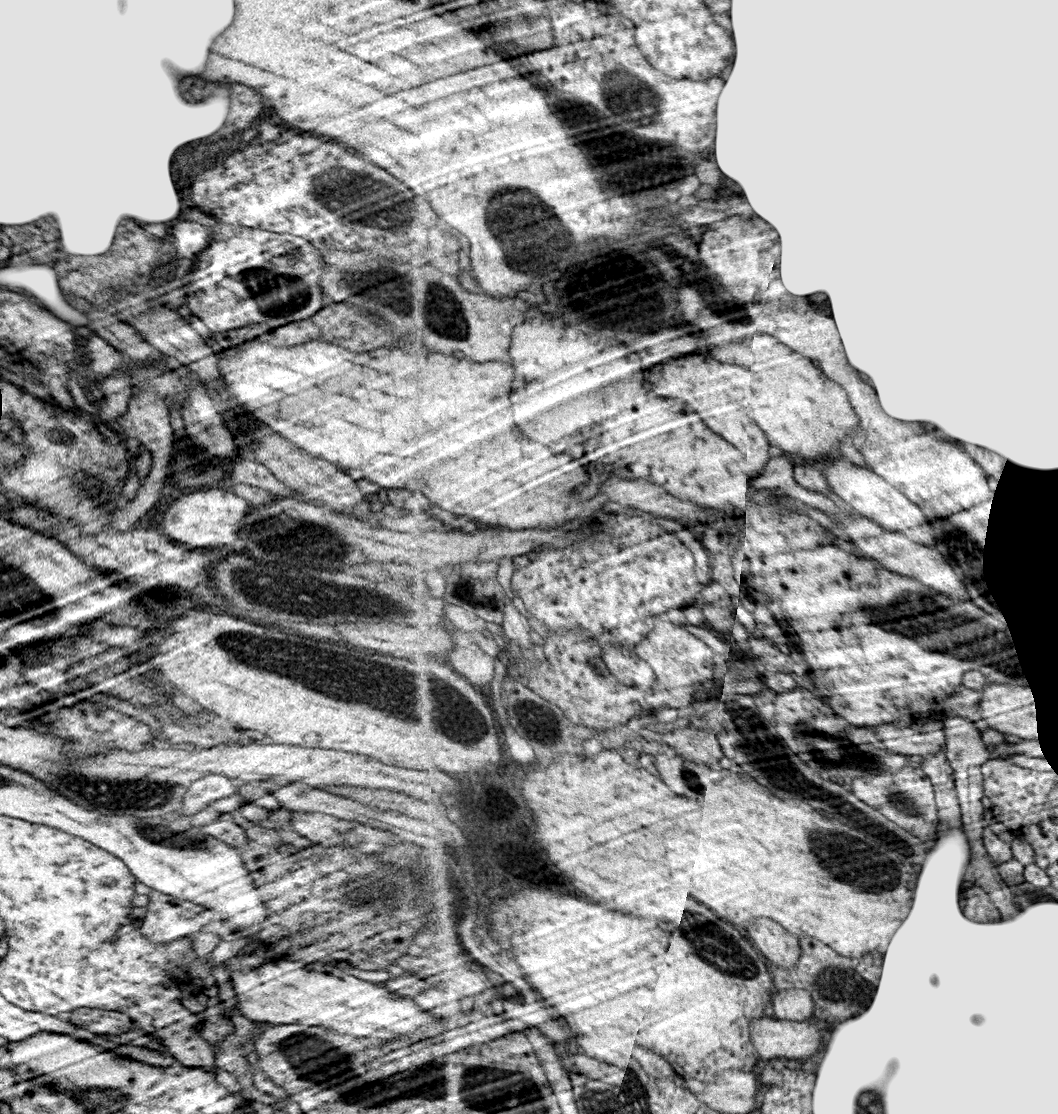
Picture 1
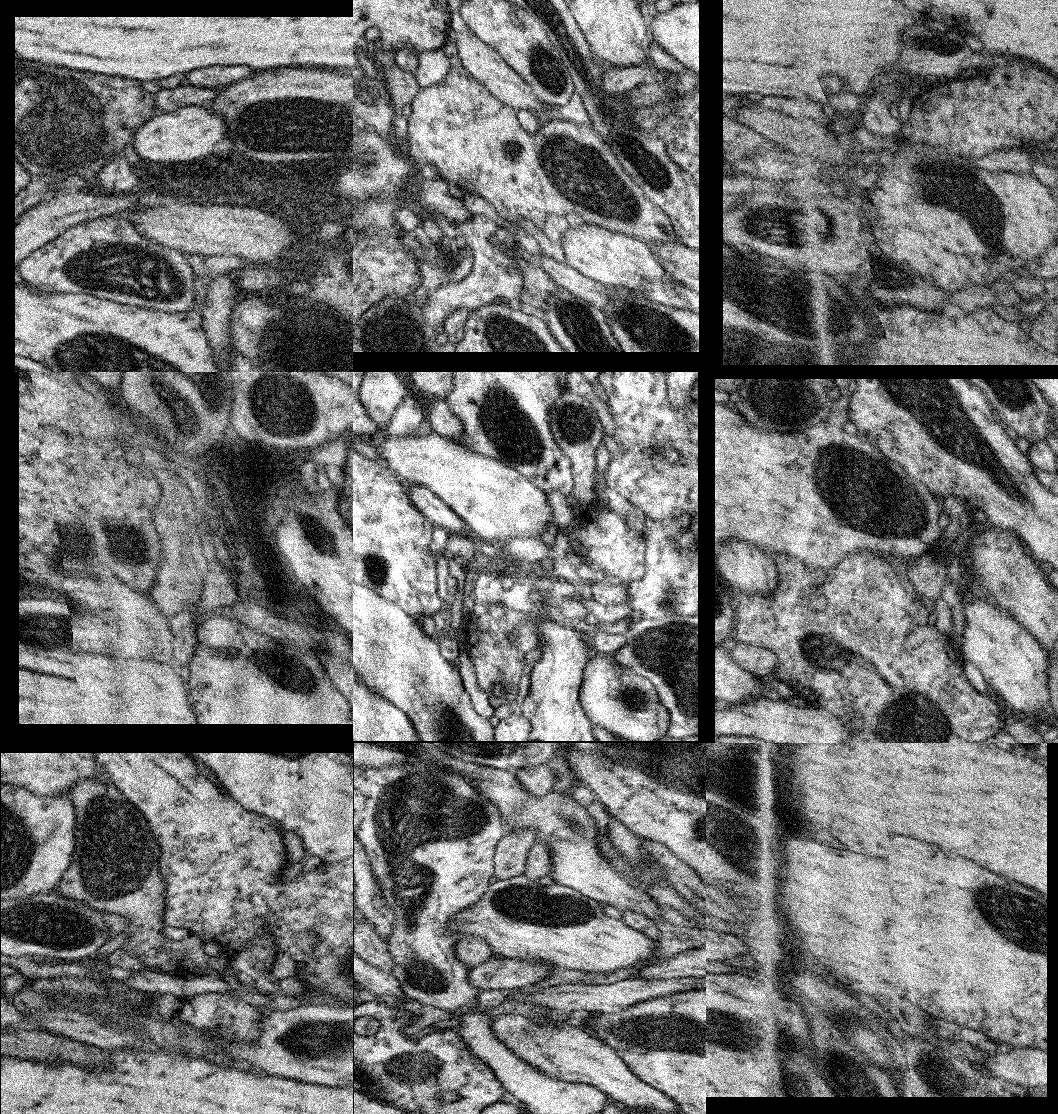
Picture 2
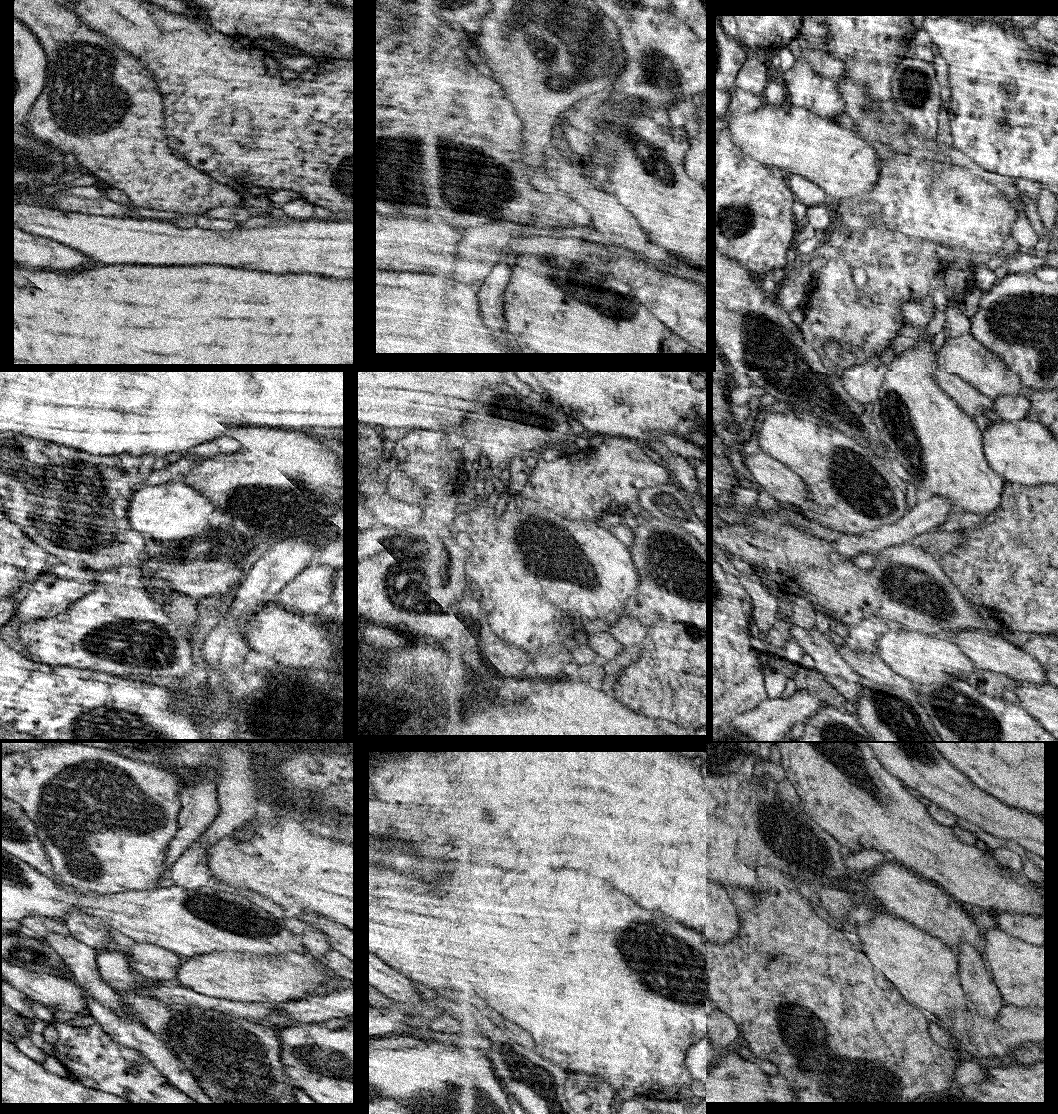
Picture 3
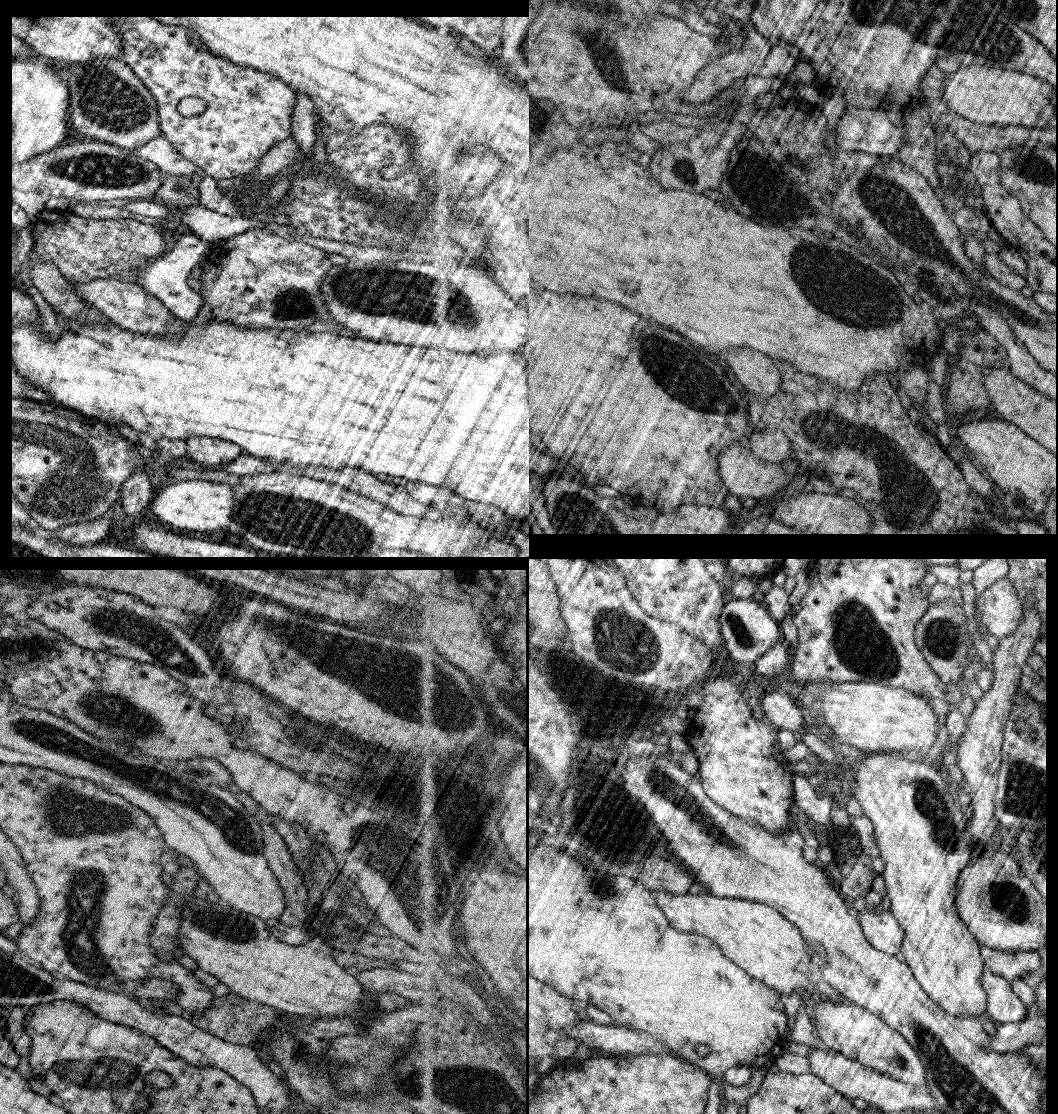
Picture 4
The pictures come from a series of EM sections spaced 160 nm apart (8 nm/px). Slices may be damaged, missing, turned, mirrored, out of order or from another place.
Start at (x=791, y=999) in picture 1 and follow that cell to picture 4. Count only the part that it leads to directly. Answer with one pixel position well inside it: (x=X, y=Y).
(x=774, y=446)

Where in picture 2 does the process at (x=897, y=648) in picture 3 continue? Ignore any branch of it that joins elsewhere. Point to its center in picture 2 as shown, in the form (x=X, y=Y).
(x=609, y=258)

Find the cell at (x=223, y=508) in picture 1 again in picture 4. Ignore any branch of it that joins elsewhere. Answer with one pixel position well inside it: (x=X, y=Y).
(x=193, y=506)

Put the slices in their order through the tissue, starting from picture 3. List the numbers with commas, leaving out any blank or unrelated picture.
3, 2, 4, 1

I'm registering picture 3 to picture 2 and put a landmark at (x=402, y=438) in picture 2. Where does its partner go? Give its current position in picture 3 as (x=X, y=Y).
(x=780, y=122)

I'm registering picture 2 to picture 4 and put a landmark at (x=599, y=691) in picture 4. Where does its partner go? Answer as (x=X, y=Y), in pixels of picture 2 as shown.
(x=263, y=461)

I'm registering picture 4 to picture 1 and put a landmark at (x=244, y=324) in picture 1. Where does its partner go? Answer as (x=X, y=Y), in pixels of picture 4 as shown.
(x=254, y=328)

